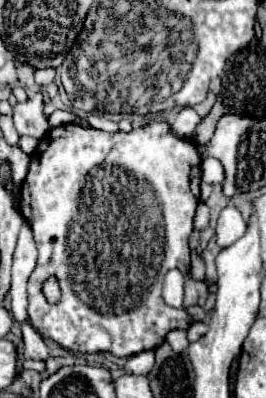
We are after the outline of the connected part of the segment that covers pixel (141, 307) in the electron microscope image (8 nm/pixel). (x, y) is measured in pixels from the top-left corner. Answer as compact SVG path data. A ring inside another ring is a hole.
M150 122L142 128L136 128L132 132L118 132L118 134L110 134L110 132L102 132L96 128L80 128L74 124L66 124L66 126L58 126L52 128L38 144L36 152L32 154L32 162L30 162L30 170L26 176L26 182L22 182L22 190L20 190L20 214L22 218L30 224L32 232L34 232L34 240L36 240L36 248L38 248L38 262L34 272L30 274L28 280L28 316L32 326L36 326L36 330L56 342L60 348L70 350L70 352L110 352L118 358L128 358L134 356L138 352L144 350L154 350L164 342L164 336L174 330L174 328L182 328L186 330L190 326L190 318L186 314L186 310L176 310L172 306L168 306L162 300L162 282L164 276L170 268L178 268L184 276L184 306L194 306L200 304L204 306L206 302L206 284L204 282L196 282L188 270L190 270L190 248L188 248L188 238L150 238L150 222L152 222L152 230L162 230L162 218L192 218L194 222L194 214L196 214L196 206L200 202L200 154L196 150L196 146L190 140L182 140L176 138L168 124L164 122ZM54 276L60 284L60 300L56 304L50 304L42 292L44 282Z

